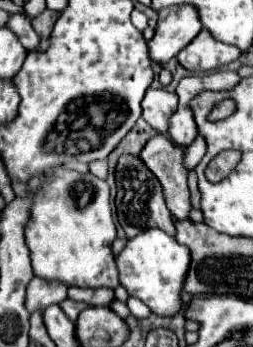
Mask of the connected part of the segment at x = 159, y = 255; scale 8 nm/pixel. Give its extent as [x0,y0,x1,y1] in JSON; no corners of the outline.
[115,229,191,317]

